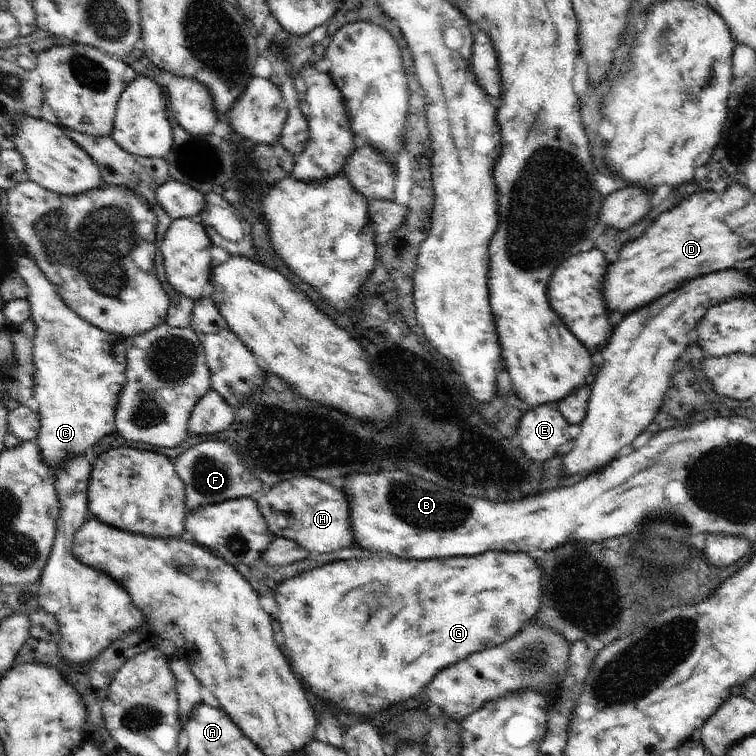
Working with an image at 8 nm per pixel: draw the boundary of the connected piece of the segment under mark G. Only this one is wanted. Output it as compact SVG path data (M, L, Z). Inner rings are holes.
M483 552L474 556L452 556L448 560L400 560L389 554L377 554L369 559L350 559L332 564L325 564L314 570L302 572L302 576L295 576L282 582L276 588L276 604L280 606L278 620L280 630L284 632L284 650L290 652L290 662L294 672L308 684L308 688L318 696L344 710L350 710L354 715L364 719L373 719L376 714L388 710L388 706L402 704L410 698L418 696L430 680L444 668L458 664L476 652L494 648L512 636L516 636L523 627L536 617L542 606L542 568L536 566L536 560L524 552Z

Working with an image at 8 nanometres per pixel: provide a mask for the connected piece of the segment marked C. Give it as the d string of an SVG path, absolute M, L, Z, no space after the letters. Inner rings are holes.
M28 255L17 258L16 271L30 290L27 299L36 324L32 349L36 368L34 397L39 404L41 427L35 441L42 460L54 472L68 460L84 456L102 436L116 432L116 406L126 384L125 336L102 330L78 316Z

